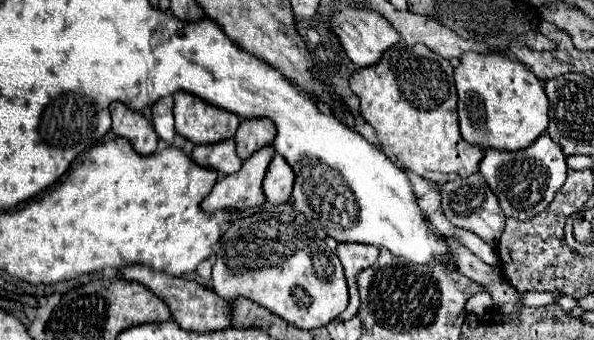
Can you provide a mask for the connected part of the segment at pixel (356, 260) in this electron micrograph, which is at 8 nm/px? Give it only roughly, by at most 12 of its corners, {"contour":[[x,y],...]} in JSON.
{"contour":[[339,243],[335,253],[349,283],[349,307],[339,319],[357,315],[359,271],[375,263],[379,249]]}

